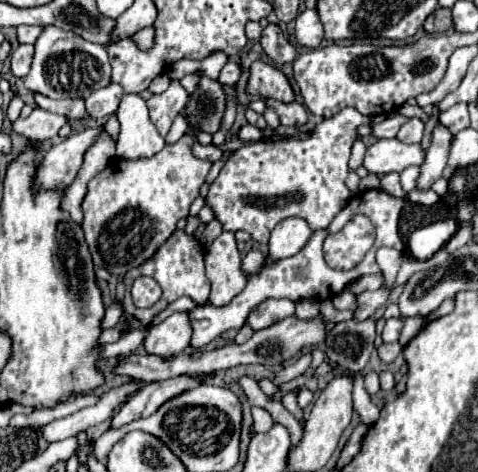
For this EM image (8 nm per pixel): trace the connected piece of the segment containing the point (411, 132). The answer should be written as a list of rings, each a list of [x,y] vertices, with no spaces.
[[[411,117],[397,133],[397,139],[403,143],[419,143],[423,137],[423,121],[419,117]]]

